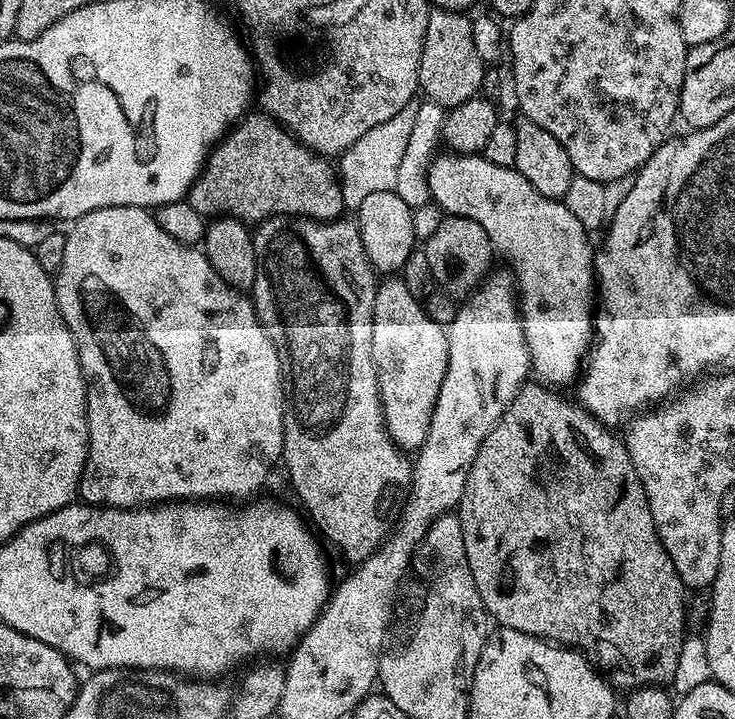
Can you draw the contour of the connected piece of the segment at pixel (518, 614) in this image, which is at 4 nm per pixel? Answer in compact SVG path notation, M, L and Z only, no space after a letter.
M533 382L525 383L524 387L520 389L520 392L514 398L514 402L511 406L504 411L504 417L494 426L494 430L490 430L486 442L482 442L482 446L478 450L478 458L474 460L474 466L470 468L470 474L466 478L465 490L458 505L463 541L466 544L466 562L470 562L470 574L474 574L474 586L478 586L478 594L486 606L489 617L491 617L495 623L497 620L497 625L499 625L500 628L518 630L522 634L530 634L531 636L536 636L540 640L549 641L557 646L571 648L584 653L585 656L594 661L595 667L607 677L613 689L621 690L620 688L624 688L623 690L631 690L633 688L671 685L672 679L674 678L674 670L678 670L678 654L682 654L682 646L684 645L686 635L686 629L684 629L684 595L686 595L686 589L682 578L678 574L678 570L674 570L674 562L670 558L670 554L666 554L666 546L662 546L660 536L656 532L654 518L650 514L650 502L646 498L642 482L634 470L634 462L630 462L628 445L621 437L619 440L619 438L612 433L615 431L613 431L611 427L608 427L600 420L596 420L586 409L581 408L575 399L567 400L566 397L559 396L559 394L556 393L559 391L553 390L543 383L532 383Z

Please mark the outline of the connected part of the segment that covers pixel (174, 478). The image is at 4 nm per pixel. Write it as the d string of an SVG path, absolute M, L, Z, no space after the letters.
M110 206L110 207L109 207L109 208L99 208L99 209L98 209L98 210L94 210L94 211L93 211L93 212L87 212L87 214L85 214L85 215L84 215L84 216L79 216L79 217L78 217L78 218L77 218L77 219L76 219L76 220L75 220L75 222L74 222L74 223L73 223L73 224L72 224L72 225L71 225L71 227L69 227L69 228L72 228L72 229L70 229L70 230L69 230L69 229L67 229L67 232L66 232L66 255L64 255L64 257L62 257L62 266L61 266L61 267L60 267L60 269L59 269L59 270L57 270L57 271L56 271L56 273L54 273L54 283L55 283L55 286L56 286L56 301L57 301L57 302L58 302L58 310L59 310L59 311L60 311L60 313L61 313L61 314L62 314L62 318L63 318L63 319L64 319L64 321L65 321L65 322L66 322L66 326L67 326L67 327L68 327L68 329L69 329L69 330L70 330L70 334L71 334L71 335L72 335L72 337L73 337L73 338L74 338L74 342L75 342L75 343L76 343L76 349L77 349L77 350L78 350L78 358L79 358L79 359L80 359L80 369L81 369L81 370L82 370L82 374L83 374L83 375L84 375L84 386L85 386L85 388L87 388L87 390L88 390L88 457L87 457L87 458L86 458L86 462L85 462L85 463L84 463L84 469L83 469L83 470L82 470L82 474L81 474L81 475L80 475L80 486L79 486L79 489L78 489L78 496L79 496L79 499L80 499L80 500L81 500L81 501L83 501L83 503L85 503L85 504L91 504L91 505L93 505L93 506L103 506L103 507L105 507L105 508L147 508L147 507L149 507L149 506L155 506L155 505L158 505L158 504L167 504L167 503L169 503L169 502L216 502L216 501L219 501L219 500L220 500L220 499L221 499L221 498L223 498L223 499L224 499L224 500L225 500L225 501L228 501L228 500L240 500L240 501L236 501L236 502L244 502L244 501L247 501L247 500L248 500L248 499L249 499L249 498L252 498L252 497L255 497L255 496L252 496L252 495L254 495L254 494L255 494L255 492L256 492L256 491L258 491L258 490L259 490L259 488L260 488L260 487L262 487L262 486L263 486L263 484L264 484L264 479L266 479L266 478L267 478L267 476L268 476L268 471L270 471L270 470L271 470L271 468L272 468L272 467L274 467L274 466L275 466L275 464L278 464L278 461L279 461L279 460L280 460L280 459L281 459L281 457L283 457L283 454L284 454L284 375L283 375L283 374L282 374L282 366L281 366L281 365L280 365L280 359L279 359L279 358L278 358L278 350L277 350L277 349L276 349L276 347L275 347L275 346L274 346L274 342L273 342L273 341L272 341L272 339L271 339L271 338L269 338L269 336L268 336L268 332L267 332L267 330L266 330L266 329L264 329L264 327L263 327L263 326L261 326L261 325L260 325L260 319L259 319L259 318L258 318L258 317L257 317L257 316L256 316L256 308L255 308L255 307L254 307L254 306L253 306L253 304L252 304L252 301L251 301L251 299L249 299L249 297L248 297L248 296L247 296L247 295L245 295L245 293L244 293L244 292L243 292L243 291L241 291L241 289L238 289L238 288L231 288L231 286L229 286L229 284L228 284L228 283L227 283L227 282L225 282L225 280L224 280L224 279L222 279L222 277L220 277L220 275L218 275L218 273L216 273L216 271L215 271L215 270L214 270L214 266L210 266L210 262L209 262L209 261L208 261L208 259L206 259L206 257L205 257L205 256L204 256L204 253L203 253L203 251L201 251L201 249L200 249L200 248L199 248L199 247L196 247L196 246L193 246L193 245L191 245L191 244L183 244L183 243L182 243L182 242L178 242L178 241L177 241L177 240L175 240L175 239L174 239L174 237L173 237L173 236L171 236L171 235L170 235L170 234L166 234L166 230L162 230L162 226L158 226L158 222L157 222L157 221L156 221L156 218L155 218L155 215L153 215L153 213L152 213L152 212L151 212L151 211L149 211L149 209L147 209L147 208L135 208L135 207L134 207L134 206Z

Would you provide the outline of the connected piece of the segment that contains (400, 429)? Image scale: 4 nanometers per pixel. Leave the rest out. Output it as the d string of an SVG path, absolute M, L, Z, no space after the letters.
M400 278L381 279L376 289L376 305L372 315L372 357L376 367L380 401L388 433L392 435L397 448L418 450L428 433L430 418L434 414L434 406L438 398L438 390L442 386L442 378L446 378L448 333L445 325L431 320L427 310L416 301L415 294L402 281L396 279Z

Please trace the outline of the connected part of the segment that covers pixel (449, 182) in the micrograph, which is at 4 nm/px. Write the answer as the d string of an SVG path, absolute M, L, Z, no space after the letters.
M447 154L448 156L437 155L429 166L429 194L431 199L440 207L441 212L449 216L469 216L474 218L474 222L478 222L478 226L482 226L482 230L486 230L486 234L490 238L493 249L497 253L500 252L509 260L511 271L514 273L516 282L516 290L518 293L518 307L520 309L520 317L522 318L522 326L526 334L526 342L528 343L528 353L532 356L531 371L536 372L541 381L547 382L552 386L560 386L556 384L568 384L577 379L582 372L582 361L587 357L588 349L592 347L594 339L594 311L592 312L592 296L597 295L598 281L596 278L596 265L594 263L594 244L588 241L590 232L578 222L574 214L570 212L563 200L551 200L542 194L538 194L538 190L534 190L534 186L530 186L530 182L526 182L526 178L522 173L516 171L515 168L507 168L506 166L496 166L494 162L490 162L483 154L475 155L459 155Z

